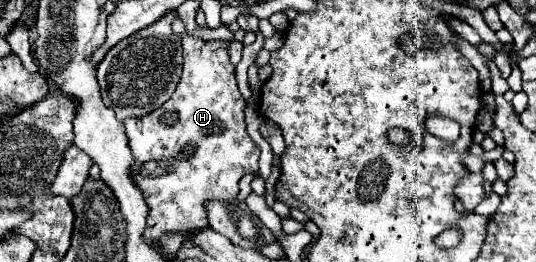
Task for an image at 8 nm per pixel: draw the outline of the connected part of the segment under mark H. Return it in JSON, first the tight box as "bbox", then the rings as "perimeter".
{"bbox":[125,19,259,243],"perimeter":[[[173,19],[173,31],[181,37],[183,45],[183,73],[175,93],[157,111],[141,119],[125,121],[129,145],[135,157],[133,179],[143,191],[145,201],[151,209],[149,229],[145,231],[145,239],[149,243],[159,241],[167,231],[179,231],[183,239],[189,239],[193,233],[209,227],[203,203],[207,199],[235,199],[239,193],[239,179],[247,173],[259,171],[259,147],[247,135],[245,101],[237,89],[235,67],[227,59],[231,41],[203,41],[199,37],[191,37],[181,19]]]}

